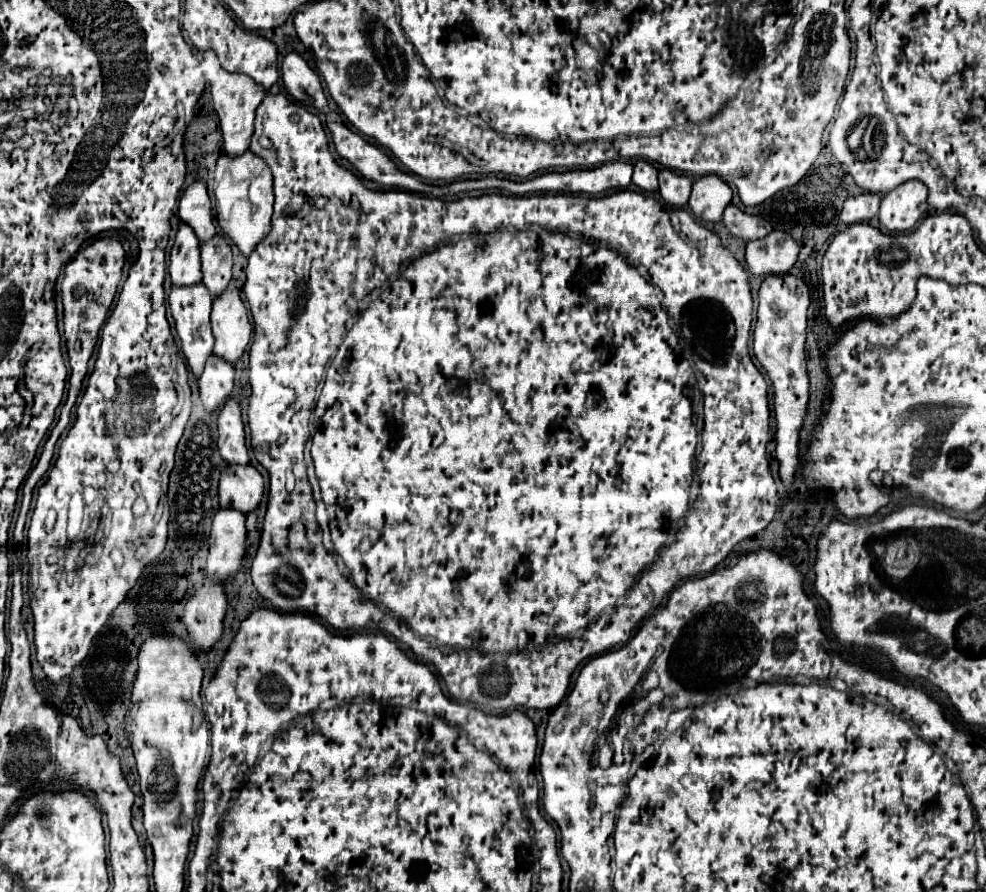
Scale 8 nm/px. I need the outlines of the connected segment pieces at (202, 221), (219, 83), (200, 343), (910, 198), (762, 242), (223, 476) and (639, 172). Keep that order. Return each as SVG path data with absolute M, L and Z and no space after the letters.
M194 181L184 189L178 203L178 215L184 223L188 223L194 229L196 237L202 243L214 237L216 227L212 221L212 203L204 181Z
M204 51L202 61L206 61L206 63L202 63L202 69L204 69L206 79L210 83L214 109L220 117L224 149L232 157L242 155L250 147L250 139L252 139L252 131L254 131L254 111L262 103L262 99L266 97L266 89L242 73L228 73L226 69L222 69L214 51Z
M194 283L194 287L172 285L172 291L170 291L168 299L170 299L172 317L176 321L178 337L182 341L182 351L184 351L184 355L188 359L188 365L190 365L194 377L198 379L202 369L204 369L204 361L212 353L212 345L214 345L214 337L212 337L212 329L210 329L212 295L210 295L210 291L206 291L204 283Z
M906 181L882 199L878 219L892 233L908 231L928 211L926 199L928 189L922 181Z
M772 231L762 239L746 243L746 263L754 275L788 273L796 259L800 247L786 231Z
M228 465L220 473L220 505L242 513L254 511L264 495L264 479L252 465Z
M644 159L636 161L632 183L644 191L656 191L658 189L658 169Z

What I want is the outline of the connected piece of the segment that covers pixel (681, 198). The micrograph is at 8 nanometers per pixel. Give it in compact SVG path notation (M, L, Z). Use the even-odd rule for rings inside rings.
M670 169L660 171L660 195L666 203L674 207L684 207L692 191L692 181L686 175L674 173Z

